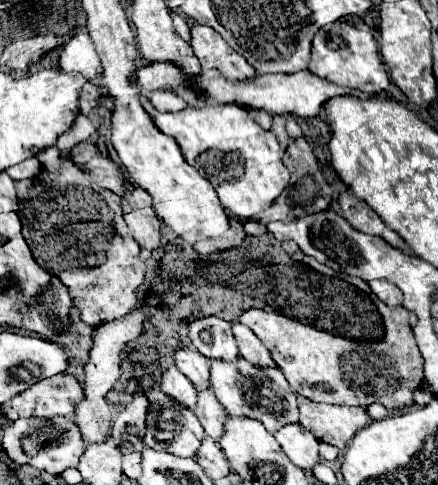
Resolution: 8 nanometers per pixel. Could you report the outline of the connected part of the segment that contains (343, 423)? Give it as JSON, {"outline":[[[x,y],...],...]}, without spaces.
{"outline":[[[303,400],[299,410],[299,424],[307,428],[317,440],[333,444],[337,448],[345,448],[345,444],[355,436],[355,432],[369,424],[365,408],[359,406],[333,406]]]}

